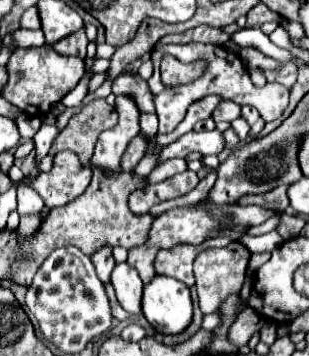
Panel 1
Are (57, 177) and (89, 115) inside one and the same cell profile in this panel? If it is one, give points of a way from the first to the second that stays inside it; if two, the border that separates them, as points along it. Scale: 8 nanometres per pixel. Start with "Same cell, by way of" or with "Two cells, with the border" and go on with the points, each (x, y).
Two cells, with the border (54, 157), (55, 155), (57, 155), (57, 153), (69, 150), (73, 153), (76, 153), (79, 156), (79, 159), (83, 166), (88, 168), (91, 167)

